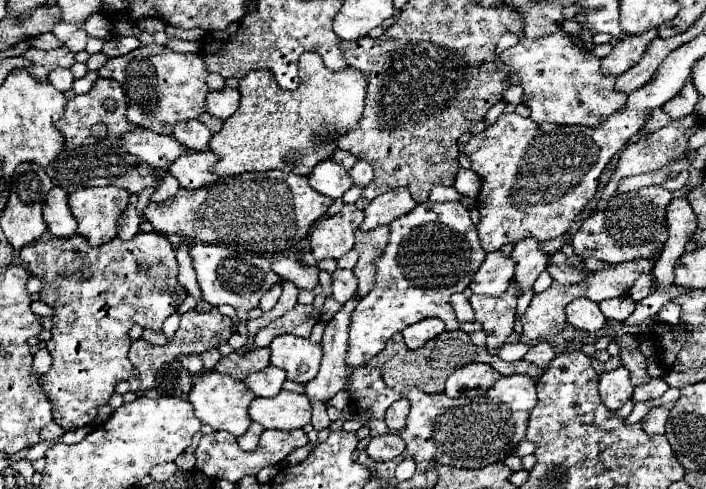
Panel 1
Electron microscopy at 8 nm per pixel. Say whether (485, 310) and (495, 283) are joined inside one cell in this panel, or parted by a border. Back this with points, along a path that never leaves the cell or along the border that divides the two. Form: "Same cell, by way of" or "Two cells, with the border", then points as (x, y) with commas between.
Two cells, with the border (474, 295), (484, 295), (489, 297), (501, 296), (504, 292), (507, 292), (507, 289), (510, 287), (510, 282), (512, 281)

